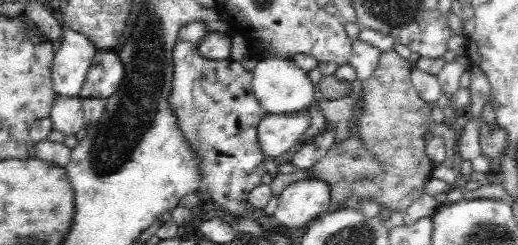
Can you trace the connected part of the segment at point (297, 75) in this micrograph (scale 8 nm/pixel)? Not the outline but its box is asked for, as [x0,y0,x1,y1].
[253,59,314,113]

